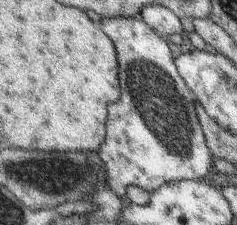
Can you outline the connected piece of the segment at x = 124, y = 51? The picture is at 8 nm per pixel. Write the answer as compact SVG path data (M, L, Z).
M138 16L106 18L102 22L102 28L117 48L118 79L121 82L121 98L115 104L110 104L106 120L106 141L98 151L108 168L110 185L118 192L118 196L124 198L126 186L129 185L152 193L168 182L202 180L213 170L213 154L205 142L201 124L198 123L197 116L194 116L193 92L184 86L184 81L176 72L168 46Z

